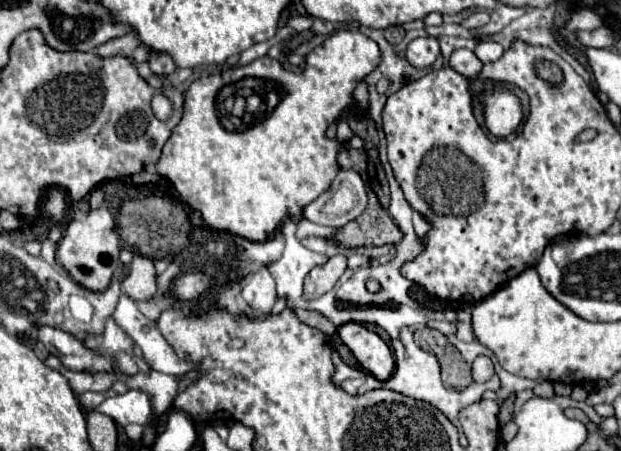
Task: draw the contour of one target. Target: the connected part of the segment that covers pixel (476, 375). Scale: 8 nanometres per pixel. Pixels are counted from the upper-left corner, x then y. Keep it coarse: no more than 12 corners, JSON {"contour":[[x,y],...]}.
{"contour":[[480,355],[472,363],[472,379],[486,383],[494,375],[492,361]]}

